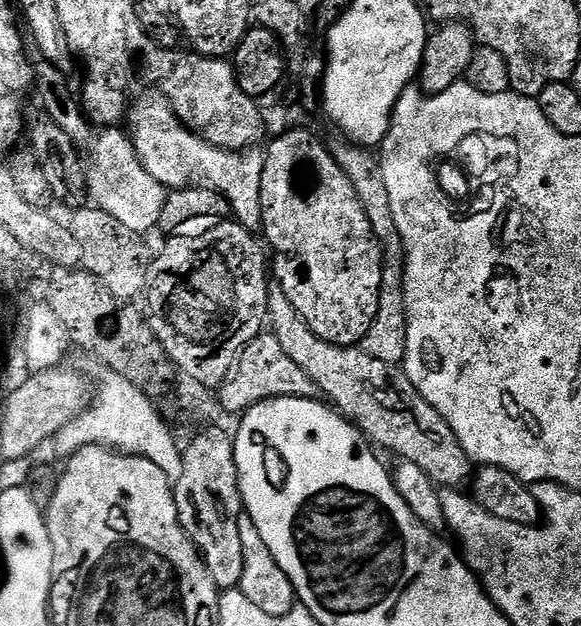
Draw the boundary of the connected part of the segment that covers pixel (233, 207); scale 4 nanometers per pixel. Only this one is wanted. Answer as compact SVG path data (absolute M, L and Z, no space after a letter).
M163 96L155 97L144 98L141 102L133 101L126 115L127 129L130 131L132 143L146 172L150 172L150 176L154 176L154 180L158 180L158 184L162 184L169 191L188 187L208 187L216 190L228 201L228 210L235 221L239 222L245 230L259 231L262 226L262 168L265 151L260 148L249 148L237 152L223 150L220 146L211 146L185 126L184 121L175 114L172 105Z

